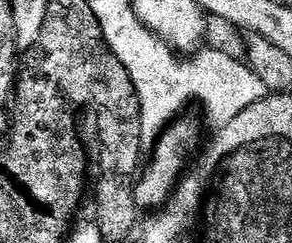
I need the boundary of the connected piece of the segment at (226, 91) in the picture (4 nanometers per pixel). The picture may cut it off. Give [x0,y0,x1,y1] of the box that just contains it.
[182,48,268,128]

